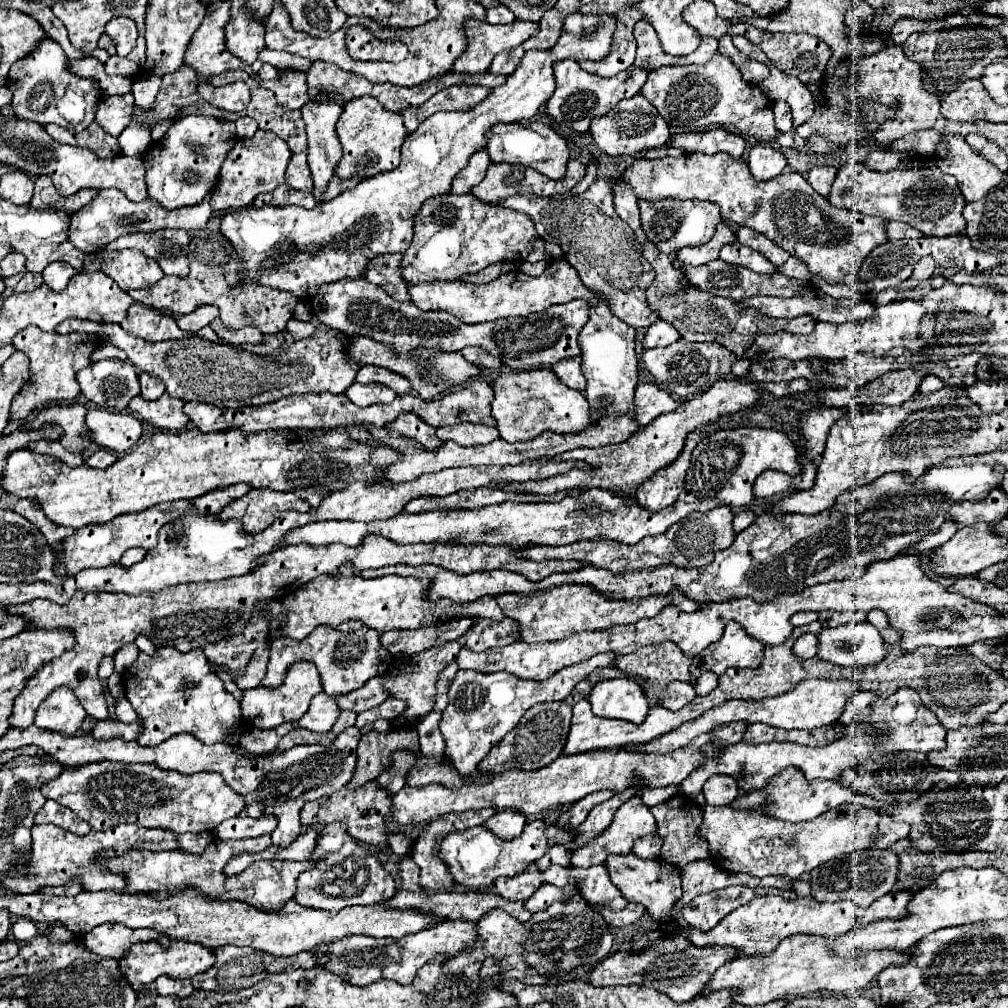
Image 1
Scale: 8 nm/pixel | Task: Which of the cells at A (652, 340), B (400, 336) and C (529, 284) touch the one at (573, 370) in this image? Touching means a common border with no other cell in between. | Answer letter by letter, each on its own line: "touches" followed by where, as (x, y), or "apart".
A: apart
B: touches (564, 359)
C: apart

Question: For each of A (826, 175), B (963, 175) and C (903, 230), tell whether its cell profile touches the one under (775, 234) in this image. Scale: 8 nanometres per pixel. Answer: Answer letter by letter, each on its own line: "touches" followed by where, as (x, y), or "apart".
A: touches (814, 189)
B: apart
C: touches (886, 232)

